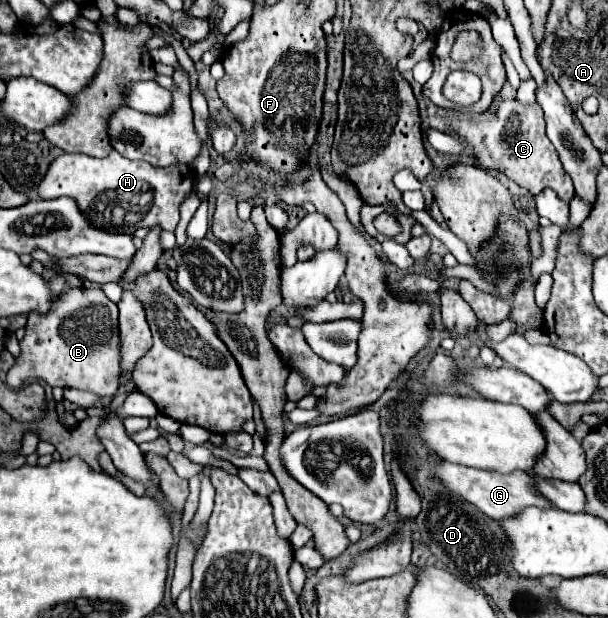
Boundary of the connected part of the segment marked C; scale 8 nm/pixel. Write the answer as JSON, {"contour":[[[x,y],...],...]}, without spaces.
{"contour":[[[503,101],[493,117],[483,121],[469,119],[451,119],[449,125],[465,137],[467,145],[473,151],[473,157],[483,163],[487,169],[501,169],[511,179],[519,179],[519,185],[525,187],[531,195],[541,193],[543,189],[553,189],[563,201],[573,199],[573,183],[571,177],[561,167],[557,151],[553,143],[545,135],[543,111],[539,105],[519,105],[517,101]]]}

